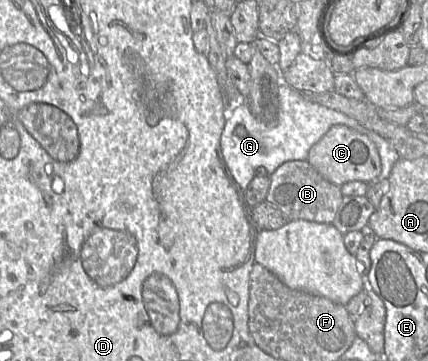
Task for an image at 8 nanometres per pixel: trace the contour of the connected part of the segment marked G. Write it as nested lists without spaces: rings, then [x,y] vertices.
[[[281,81],[278,87],[279,113],[274,126],[268,126],[255,118],[247,103],[239,103],[228,109],[228,115],[220,137],[224,161],[237,184],[245,190],[255,176],[258,167],[264,167],[270,175],[284,162],[306,160],[309,149],[318,142],[333,125],[345,125],[365,134],[376,146],[381,172],[377,180],[387,179],[395,162],[400,158],[394,147],[376,132],[365,128],[355,119],[311,101],[303,93]]]

